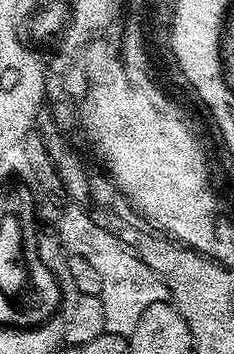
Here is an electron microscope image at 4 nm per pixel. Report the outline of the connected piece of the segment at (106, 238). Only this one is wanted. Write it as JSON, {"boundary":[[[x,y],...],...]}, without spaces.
{"boundary":[[[81,204],[66,205],[63,216],[55,223],[55,232],[69,254],[83,257],[99,274],[105,333],[128,336],[135,332],[135,324],[139,324],[143,312],[147,312],[151,304],[170,301],[169,289],[165,281],[126,242],[97,223],[92,213],[85,209]]]}

